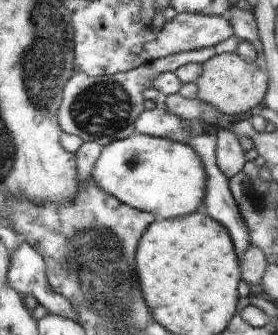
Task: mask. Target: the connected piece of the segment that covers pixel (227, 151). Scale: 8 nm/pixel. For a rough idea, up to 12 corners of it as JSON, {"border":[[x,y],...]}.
{"border":[[220,127],[216,163],[230,179],[242,172],[246,152],[237,136]]}

